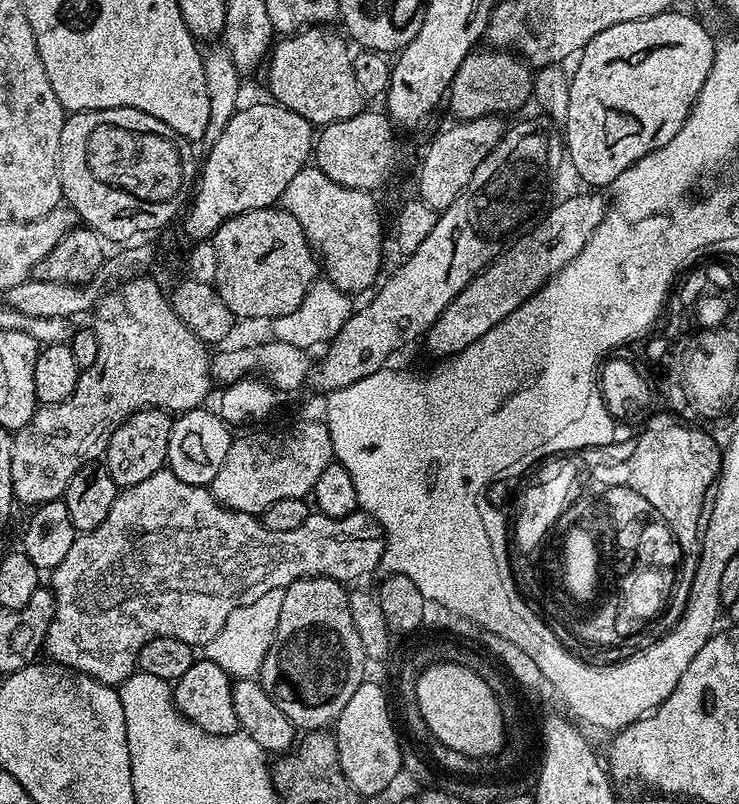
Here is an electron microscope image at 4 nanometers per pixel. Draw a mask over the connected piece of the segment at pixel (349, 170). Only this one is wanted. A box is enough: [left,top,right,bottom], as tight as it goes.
[314,110,397,190]

